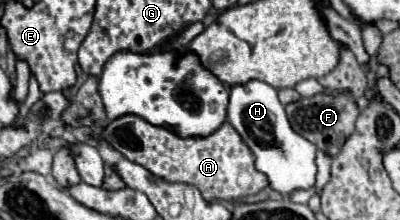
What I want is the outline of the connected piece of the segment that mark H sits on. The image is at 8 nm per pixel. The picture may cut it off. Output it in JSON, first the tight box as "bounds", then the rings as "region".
{"bounds":[228,80,316,198],"region":[[[252,80],[244,86],[230,90],[228,122],[242,136],[244,144],[254,154],[254,166],[268,178],[268,186],[280,196],[288,198],[296,190],[308,190],[316,184],[316,144],[296,134],[286,118],[284,106],[272,86],[260,80]]]}

